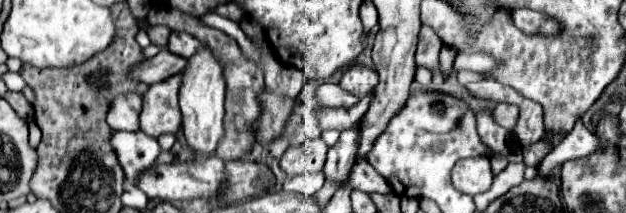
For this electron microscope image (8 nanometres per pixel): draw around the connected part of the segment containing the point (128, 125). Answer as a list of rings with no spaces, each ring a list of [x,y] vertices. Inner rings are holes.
[[[135,93],[117,95],[109,107],[107,123],[111,129],[123,129],[123,131],[139,131],[139,113],[141,113],[141,101]]]

